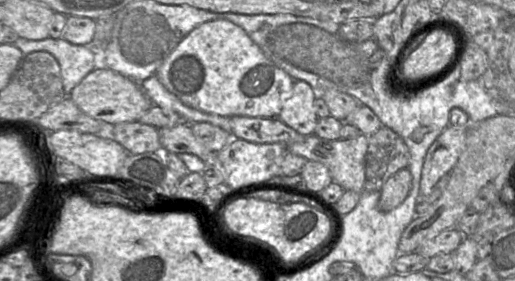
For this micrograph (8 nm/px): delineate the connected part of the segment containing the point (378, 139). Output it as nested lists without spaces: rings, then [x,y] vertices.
[[[386,126],[367,138],[364,191],[380,191],[390,176],[408,167],[410,154],[403,139]]]

